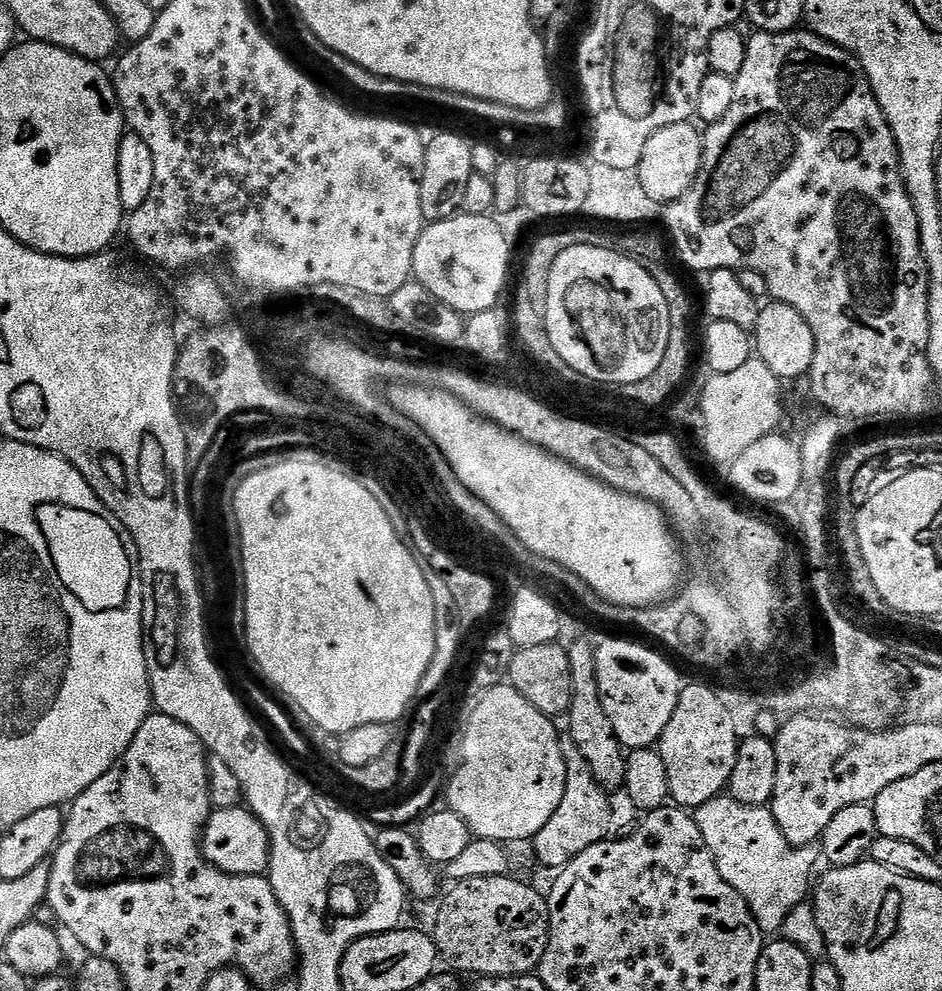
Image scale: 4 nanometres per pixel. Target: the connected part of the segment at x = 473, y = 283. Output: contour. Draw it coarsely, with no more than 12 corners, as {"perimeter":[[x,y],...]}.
{"perimeter":[[491,215],[428,224],[412,274],[461,314],[491,313],[508,244]]}

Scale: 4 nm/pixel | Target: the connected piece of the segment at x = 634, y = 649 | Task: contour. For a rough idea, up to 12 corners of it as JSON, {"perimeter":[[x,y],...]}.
{"perimeter":[[632,640],[595,645],[614,734],[650,748],[674,718],[679,670]]}

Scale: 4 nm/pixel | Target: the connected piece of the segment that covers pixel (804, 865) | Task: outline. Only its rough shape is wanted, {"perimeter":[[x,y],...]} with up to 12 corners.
{"perimeter":[[727,794],[695,809],[718,874],[761,933],[811,960],[825,936],[804,872],[771,807]]}

